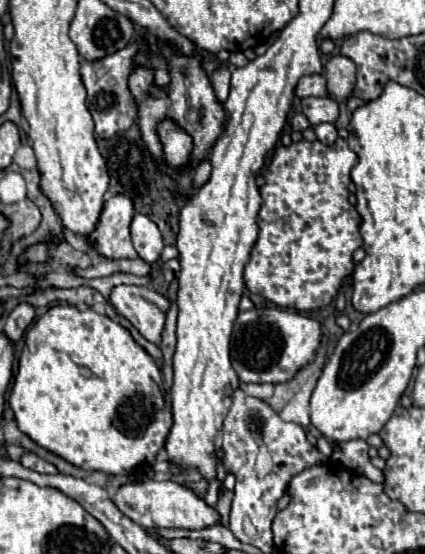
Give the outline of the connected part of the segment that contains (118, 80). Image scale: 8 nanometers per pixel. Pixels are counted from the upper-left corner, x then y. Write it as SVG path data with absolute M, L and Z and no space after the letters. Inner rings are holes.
M130 44L114 54L102 58L102 62L86 62L82 60L82 82L88 90L86 106L96 124L98 138L112 138L120 130L128 130L136 122L136 104L128 92L128 76L132 72L132 58L140 50L140 44Z

